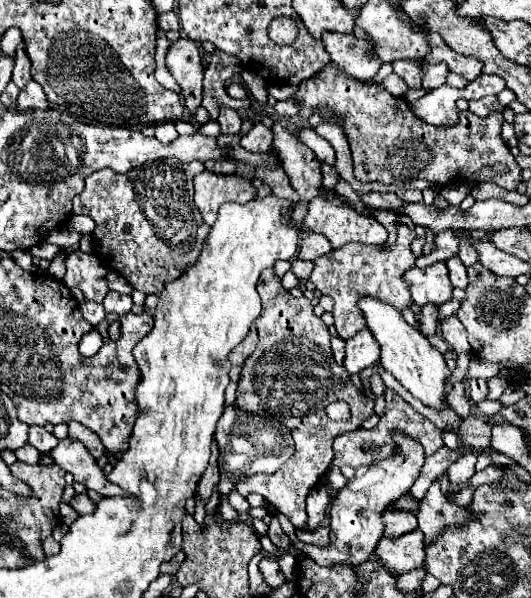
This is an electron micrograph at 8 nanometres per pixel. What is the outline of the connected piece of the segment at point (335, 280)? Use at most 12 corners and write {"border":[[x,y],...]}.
{"border":[[415,230],[395,244],[345,244],[315,260],[311,282],[335,300],[343,340],[367,328],[357,300],[411,304]]}

